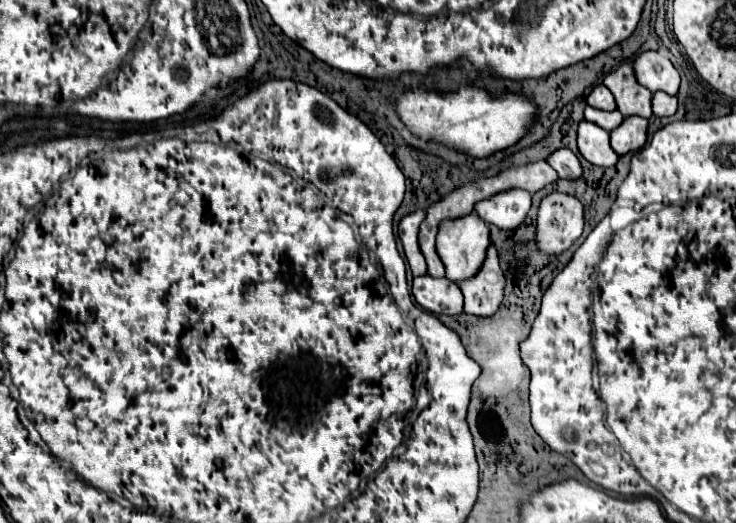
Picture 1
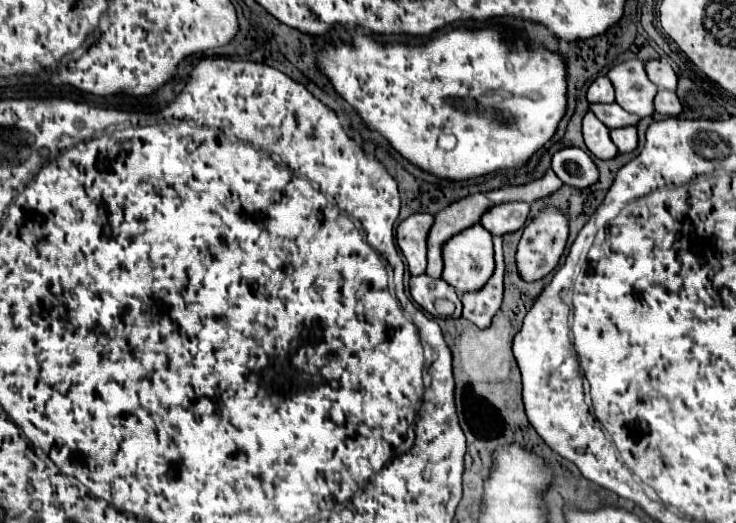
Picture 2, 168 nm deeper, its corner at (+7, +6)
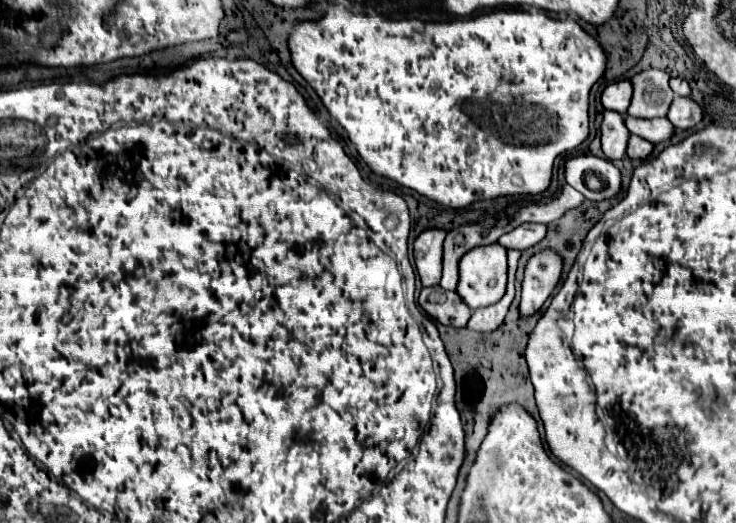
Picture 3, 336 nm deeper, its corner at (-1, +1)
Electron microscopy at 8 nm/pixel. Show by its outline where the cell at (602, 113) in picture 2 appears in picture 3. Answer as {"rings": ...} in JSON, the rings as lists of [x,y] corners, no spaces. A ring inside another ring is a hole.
{"rings":[[[625,115],[625,125],[631,133],[645,137],[651,143],[661,143],[669,139],[675,131],[675,127],[667,119],[637,119],[631,115]]]}

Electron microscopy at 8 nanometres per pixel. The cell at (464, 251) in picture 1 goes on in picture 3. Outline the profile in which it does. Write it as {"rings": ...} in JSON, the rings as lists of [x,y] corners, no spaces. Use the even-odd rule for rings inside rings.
{"rings":[[[499,243],[475,247],[473,251],[467,251],[461,257],[457,293],[471,309],[479,309],[479,307],[497,303],[505,295],[505,283],[507,283],[507,251]]]}

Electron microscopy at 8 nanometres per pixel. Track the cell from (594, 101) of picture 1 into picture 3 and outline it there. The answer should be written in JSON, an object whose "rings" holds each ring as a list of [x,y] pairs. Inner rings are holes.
{"rings":[[[623,79],[623,81],[611,83],[605,87],[605,91],[601,95],[601,103],[605,109],[617,111],[617,113],[627,113],[627,107],[631,103],[631,93],[633,93],[631,81]]]}

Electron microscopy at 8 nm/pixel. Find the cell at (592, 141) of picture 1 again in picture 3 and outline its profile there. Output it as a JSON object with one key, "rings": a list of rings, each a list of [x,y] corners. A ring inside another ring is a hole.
{"rings":[[[605,111],[603,121],[601,121],[601,147],[603,153],[609,161],[617,161],[625,157],[625,147],[629,139],[629,131],[623,123],[621,113],[615,111]]]}

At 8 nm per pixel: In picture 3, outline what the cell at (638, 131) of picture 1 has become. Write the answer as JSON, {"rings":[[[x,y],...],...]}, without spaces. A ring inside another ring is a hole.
{"rings":[[[637,135],[629,137],[627,157],[631,157],[631,159],[645,159],[645,157],[649,157],[651,151],[653,151],[653,145],[647,139],[641,139]]]}

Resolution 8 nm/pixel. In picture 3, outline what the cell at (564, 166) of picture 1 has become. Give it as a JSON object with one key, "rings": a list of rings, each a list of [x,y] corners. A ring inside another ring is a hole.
{"rings":[[[595,155],[569,157],[565,163],[565,181],[591,201],[611,199],[621,189],[619,169]]]}

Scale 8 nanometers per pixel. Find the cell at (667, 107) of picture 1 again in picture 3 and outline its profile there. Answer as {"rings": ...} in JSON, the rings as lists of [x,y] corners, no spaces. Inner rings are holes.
{"rings":[[[675,97],[667,113],[667,119],[677,129],[693,129],[701,121],[701,117],[703,117],[701,107],[689,97]]]}

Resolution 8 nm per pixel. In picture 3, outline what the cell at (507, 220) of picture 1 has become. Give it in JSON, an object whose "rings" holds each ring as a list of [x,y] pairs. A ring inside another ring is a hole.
{"rings":[[[525,223],[515,227],[513,231],[505,233],[503,237],[499,237],[499,243],[507,249],[517,249],[517,251],[525,251],[533,245],[537,245],[543,237],[545,237],[547,227],[539,225],[539,223]]]}

